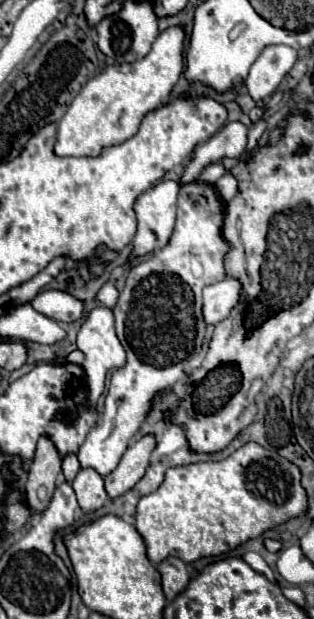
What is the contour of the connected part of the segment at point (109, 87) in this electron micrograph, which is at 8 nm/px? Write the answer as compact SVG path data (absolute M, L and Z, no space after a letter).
M179 26L167 28L157 36L151 52L143 60L109 66L89 80L61 118L53 152L57 156L99 156L103 148L129 140L137 132L143 116L159 108L177 84L183 72L183 40L185 34Z

